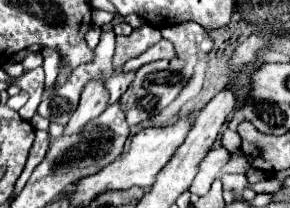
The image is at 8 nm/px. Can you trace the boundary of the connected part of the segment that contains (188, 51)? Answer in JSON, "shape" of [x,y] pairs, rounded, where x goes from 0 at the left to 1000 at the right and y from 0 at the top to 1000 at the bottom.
{"shape":[[[621,111],[621,120],[566,130],[559,178],[600,207],[607,274],[593,274],[579,293],[566,284],[566,293],[510,303],[469,341],[469,370],[462,370],[455,409],[441,418],[441,447],[428,447],[414,466],[421,524],[434,543],[434,582],[448,611],[462,611],[490,582],[517,582],[517,572],[503,572],[503,514],[572,524],[621,457],[621,438],[641,418],[655,370],[669,361],[669,313],[683,303],[683,264],[717,255],[731,236],[731,188],[703,149],[703,130],[690,130],[683,111]]]}

